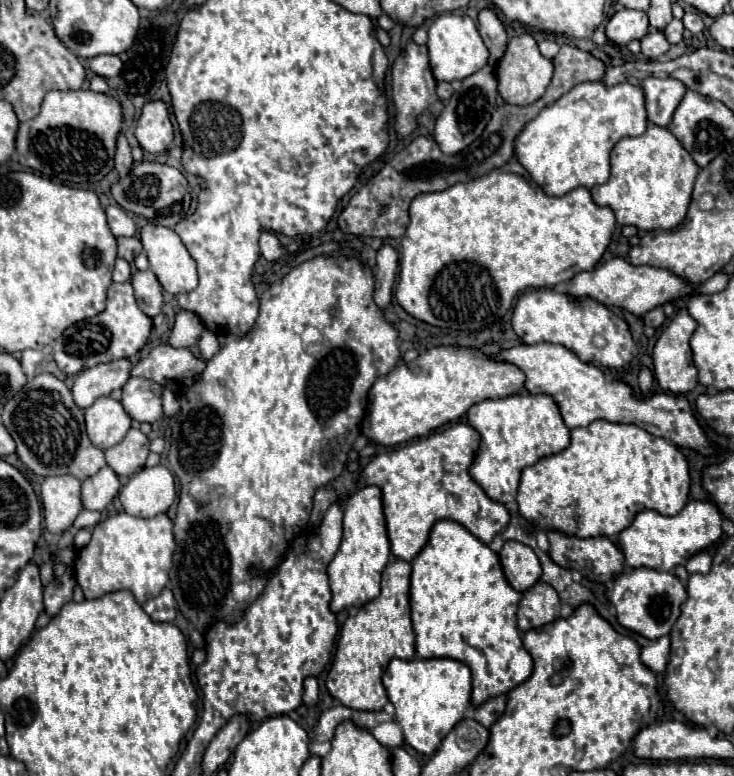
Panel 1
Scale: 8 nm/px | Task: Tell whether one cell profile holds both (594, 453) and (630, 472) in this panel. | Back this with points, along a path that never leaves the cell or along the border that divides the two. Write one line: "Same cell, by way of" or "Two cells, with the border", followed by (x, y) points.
Same cell, by way of (611, 464)

